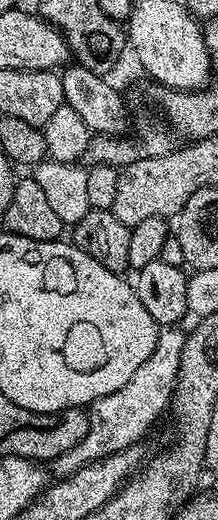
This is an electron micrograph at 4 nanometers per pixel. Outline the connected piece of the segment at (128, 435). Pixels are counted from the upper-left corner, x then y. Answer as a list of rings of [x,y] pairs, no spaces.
[[[165,328],[157,335],[155,352],[139,364],[135,376],[119,388],[119,392],[111,392],[107,396],[97,398],[87,407],[89,423],[87,436],[71,448],[71,452],[63,452],[63,456],[54,458],[51,469],[57,476],[68,476],[87,464],[97,462],[101,458],[111,456],[129,446],[136,446],[142,441],[141,437],[157,422],[161,413],[170,409],[173,400],[173,389],[179,376],[179,360],[183,360],[183,344],[186,331],[181,328]]]

